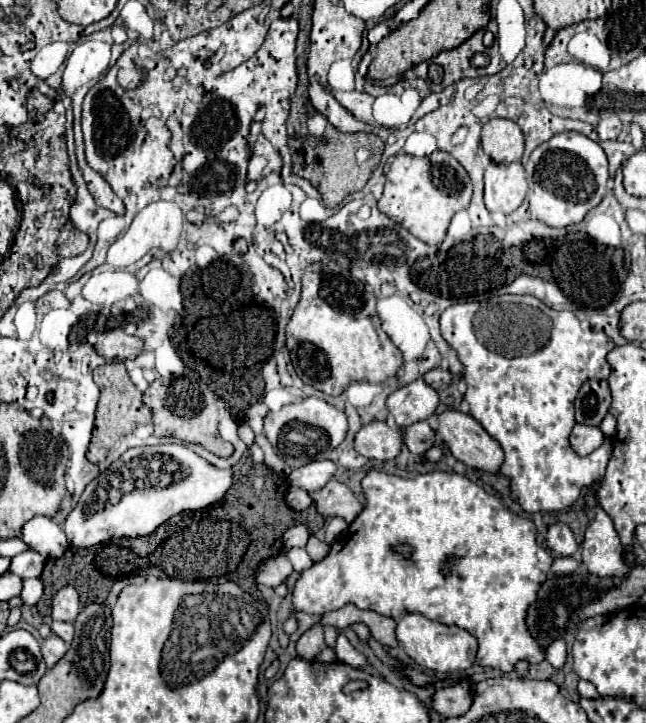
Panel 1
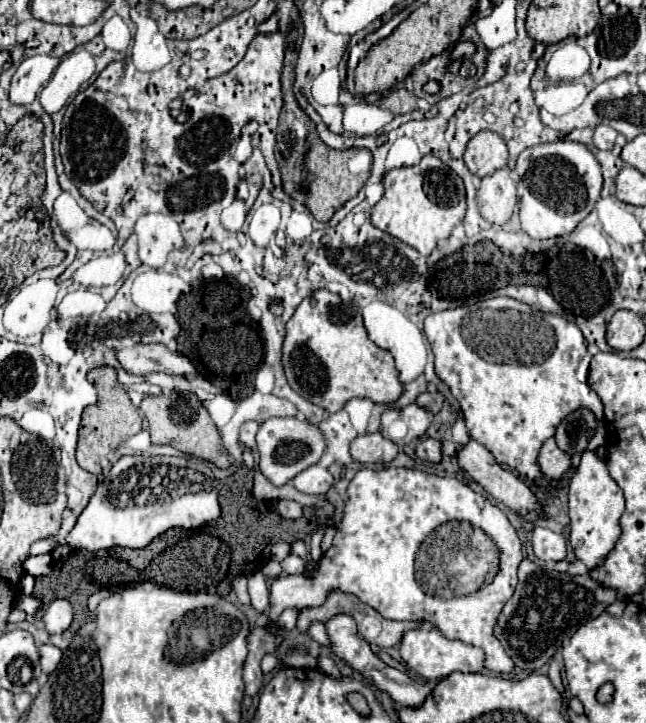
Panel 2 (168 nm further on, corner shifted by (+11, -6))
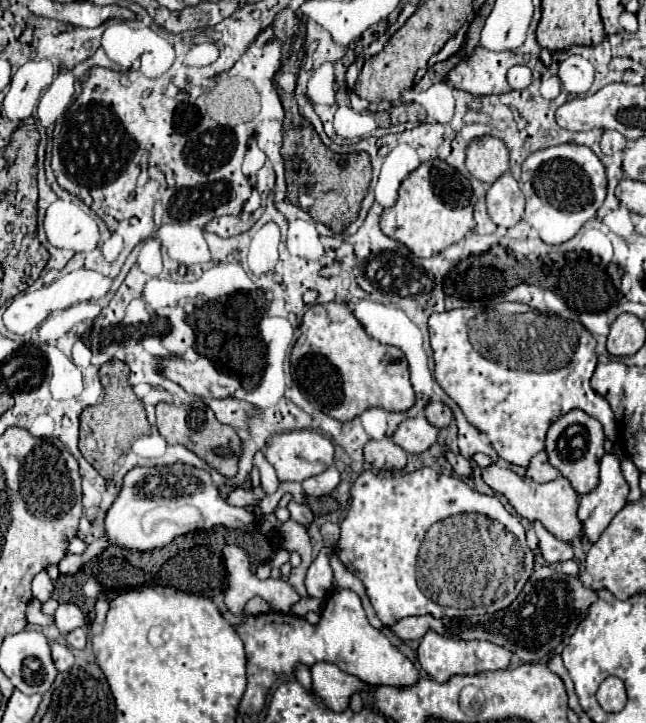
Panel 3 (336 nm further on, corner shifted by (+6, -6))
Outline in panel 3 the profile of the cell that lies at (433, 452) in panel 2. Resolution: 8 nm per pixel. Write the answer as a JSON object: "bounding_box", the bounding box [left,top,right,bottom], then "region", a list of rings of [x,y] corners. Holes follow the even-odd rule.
{"bounding_box":[445,453,473,479],"region":[[[447,453],[445,457],[447,457],[447,461],[453,465],[453,469],[455,469],[455,473],[457,473],[459,477],[467,477],[467,479],[473,477],[473,469],[471,469],[469,459],[465,459],[465,457],[461,457],[461,455],[453,455],[453,453]]]}

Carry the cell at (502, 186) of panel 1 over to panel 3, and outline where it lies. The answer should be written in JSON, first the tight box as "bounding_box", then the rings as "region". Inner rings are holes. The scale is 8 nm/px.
{"bounding_box":[487,175,525,227],"region":[[[501,175],[487,191],[487,211],[499,227],[513,227],[521,221],[525,209],[525,195],[513,175]]]}

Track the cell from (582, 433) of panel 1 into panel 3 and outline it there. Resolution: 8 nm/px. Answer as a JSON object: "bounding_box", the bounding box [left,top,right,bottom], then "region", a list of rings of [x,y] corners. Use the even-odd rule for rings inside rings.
{"bounding_box":[525,451,559,483],"region":[[[539,451],[539,453],[531,459],[531,463],[527,465],[525,475],[527,475],[529,479],[537,481],[537,483],[547,483],[547,481],[557,479],[557,477],[559,477],[559,471],[549,465],[545,451]]]}

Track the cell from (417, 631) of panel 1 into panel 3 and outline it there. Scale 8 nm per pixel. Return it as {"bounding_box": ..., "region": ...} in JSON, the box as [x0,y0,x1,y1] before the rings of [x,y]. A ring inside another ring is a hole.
{"bounding_box":[417,631,513,683],"region":[[[429,631],[419,643],[417,657],[423,671],[433,681],[445,683],[453,675],[477,675],[477,673],[489,673],[489,671],[503,671],[509,667],[513,653],[509,653],[505,647],[493,645],[491,641],[457,641],[457,639],[441,637],[435,631]]]}

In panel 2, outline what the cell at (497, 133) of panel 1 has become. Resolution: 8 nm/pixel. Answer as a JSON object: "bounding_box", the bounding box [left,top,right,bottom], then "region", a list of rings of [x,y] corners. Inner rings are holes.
{"bounding_box":[464,131,508,175],"region":[[[480,131],[468,141],[464,161],[474,175],[492,175],[496,169],[502,169],[508,163],[506,141],[494,131]]]}

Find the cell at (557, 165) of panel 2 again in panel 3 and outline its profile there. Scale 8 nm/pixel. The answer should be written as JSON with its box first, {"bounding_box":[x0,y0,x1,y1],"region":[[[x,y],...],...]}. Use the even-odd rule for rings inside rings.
{"bounding_box":[519,145,607,245],"region":[[[575,145],[547,147],[531,153],[523,163],[519,187],[529,203],[525,219],[533,229],[539,231],[541,241],[547,245],[569,241],[583,227],[583,223],[595,217],[607,195],[603,163],[587,147]]]}

